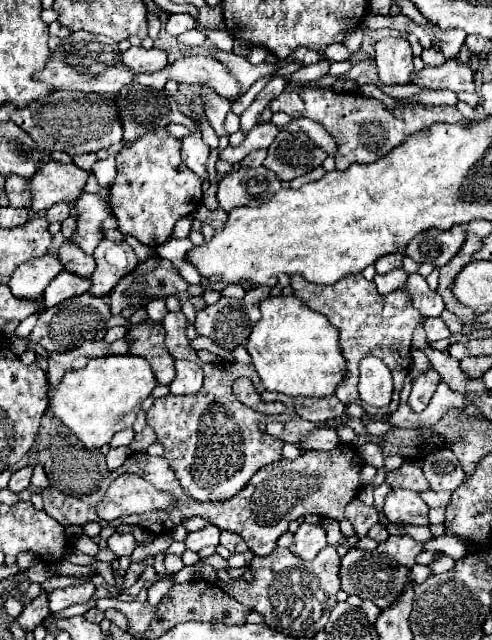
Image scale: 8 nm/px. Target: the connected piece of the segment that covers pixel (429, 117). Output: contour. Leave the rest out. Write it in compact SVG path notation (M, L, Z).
M302 89L302 91L284 91L274 101L270 109L284 111L290 117L308 117L320 123L336 141L336 169L346 171L352 163L372 163L394 147L404 143L406 137L416 131L428 129L436 121L444 123L466 123L462 113L456 107L428 107L428 105L398 105L394 111L386 109L378 99L364 97L360 93L336 93L334 89Z

